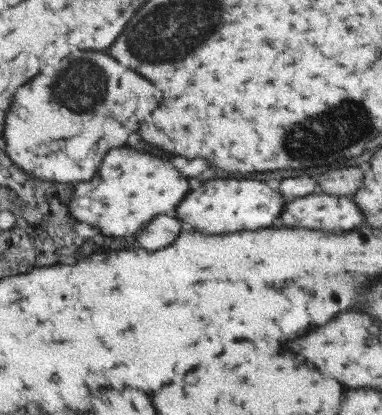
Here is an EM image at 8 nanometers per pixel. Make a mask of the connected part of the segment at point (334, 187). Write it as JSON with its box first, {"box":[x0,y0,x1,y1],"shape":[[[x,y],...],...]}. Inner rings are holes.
{"box":[317,166,365,196],"shape":[[[351,166],[329,170],[328,173],[318,176],[317,191],[337,196],[351,196],[361,185],[365,170],[361,166]]]}

